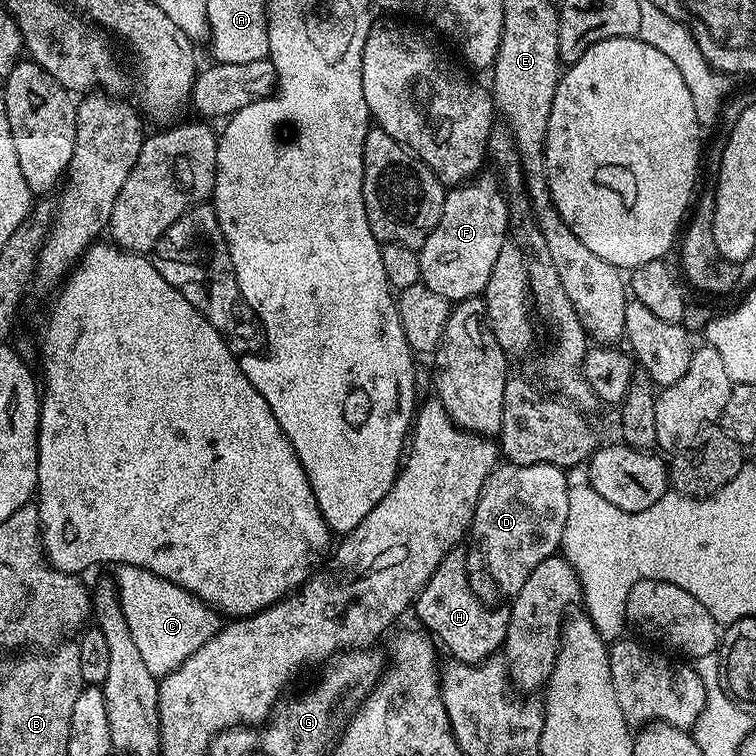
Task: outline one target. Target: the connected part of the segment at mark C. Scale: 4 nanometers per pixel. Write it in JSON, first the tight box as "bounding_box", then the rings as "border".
{"bounding_box":[114,566,221,678],"border":[[[124,566],[117,572],[120,573],[114,576],[114,583],[120,592],[122,614],[126,614],[130,634],[134,634],[134,642],[150,674],[157,678],[170,674],[220,631],[221,613],[182,586],[170,582],[168,578],[158,578],[158,574],[141,568]]]}

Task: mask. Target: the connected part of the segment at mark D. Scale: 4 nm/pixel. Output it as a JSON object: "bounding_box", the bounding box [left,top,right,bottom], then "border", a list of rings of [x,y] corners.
{"bounding_box":[471,463,568,598],"border":[[[505,463],[497,466],[488,476],[484,488],[478,498],[478,506],[474,510],[471,539],[476,539],[480,552],[484,555],[484,564],[492,575],[492,580],[505,592],[508,598],[516,596],[522,590],[526,578],[530,578],[534,566],[547,556],[557,555],[560,539],[566,530],[566,510],[568,509],[568,489],[565,469],[555,468],[553,464],[535,464],[534,466],[518,466]]]}

